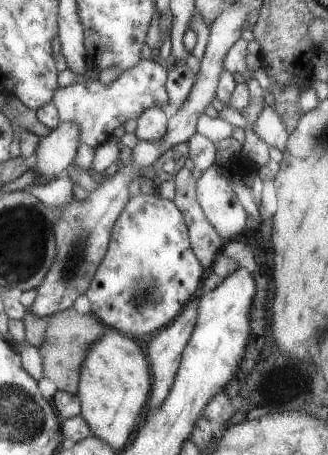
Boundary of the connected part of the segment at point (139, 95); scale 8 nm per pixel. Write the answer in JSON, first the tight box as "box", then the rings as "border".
{"box":[52,59,170,150],"border":[[[153,59],[143,60],[134,68],[122,73],[111,85],[105,86],[99,81],[71,84],[59,88],[52,101],[58,109],[60,123],[75,122],[81,131],[81,144],[89,145],[95,150],[109,142],[117,128],[130,120],[140,118],[149,108],[167,109],[170,104],[166,90],[169,72]]]}

